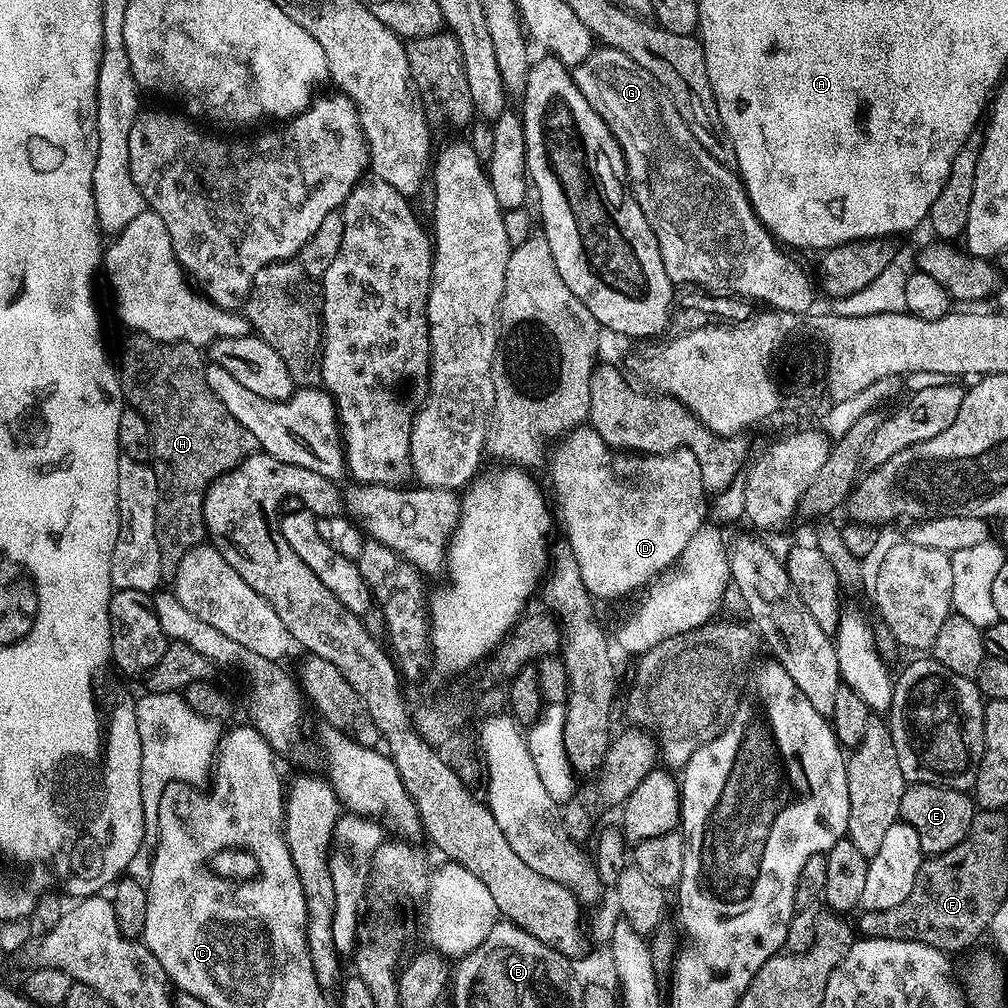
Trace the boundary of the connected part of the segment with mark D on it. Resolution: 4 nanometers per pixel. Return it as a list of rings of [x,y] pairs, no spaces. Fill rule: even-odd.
[[[581,426],[568,433],[551,449],[550,459],[546,464],[547,468],[549,474],[552,475],[552,488],[556,491],[556,504],[560,507],[560,520],[564,523],[563,539],[570,546],[574,558],[578,562],[578,574],[582,576],[582,586],[586,586],[588,593],[597,601],[616,600],[619,596],[628,596],[635,588],[643,589],[649,582],[655,581],[657,577],[675,565],[682,550],[686,550],[686,542],[690,542],[690,538],[694,538],[694,534],[706,522],[704,511],[706,513],[709,511],[710,500],[702,482],[702,470],[689,448],[677,448],[675,452],[666,456],[625,454],[623,451],[610,447],[592,427]]]

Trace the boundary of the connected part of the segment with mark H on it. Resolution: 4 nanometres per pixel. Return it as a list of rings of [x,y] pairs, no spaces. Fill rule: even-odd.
[[[139,334],[129,337],[124,344],[124,353],[121,354],[120,360],[118,356],[118,375],[127,407],[146,418],[152,435],[150,463],[158,478],[160,491],[160,501],[156,507],[158,554],[162,554],[162,570],[165,574],[172,574],[175,573],[178,562],[186,558],[188,551],[205,543],[204,499],[208,488],[222,474],[242,463],[247,456],[253,456],[258,451],[258,445],[254,434],[250,434],[250,430],[246,430],[246,426],[242,426],[242,422],[238,422],[234,414],[230,414],[230,410],[222,406],[218,394],[210,390],[204,377],[206,364],[197,345],[167,344]]]

